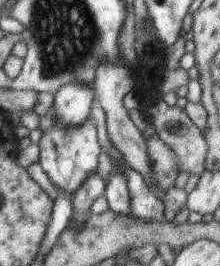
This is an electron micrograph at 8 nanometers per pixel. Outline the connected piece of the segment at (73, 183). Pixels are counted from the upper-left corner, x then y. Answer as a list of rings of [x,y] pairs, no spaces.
[[[51,107],[47,109],[44,115],[39,117],[38,128],[40,129],[40,136],[36,144],[39,150],[39,164],[54,187],[73,195],[80,183],[84,182],[84,179],[89,174],[95,172],[97,155],[102,153],[101,147],[97,143],[95,125],[93,125],[91,118],[87,118],[82,124],[74,128],[52,127],[53,121],[54,111]]]

